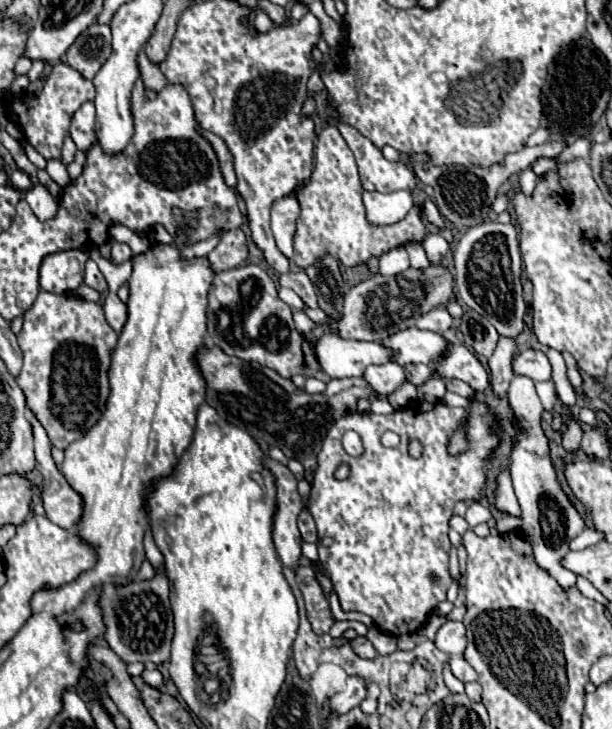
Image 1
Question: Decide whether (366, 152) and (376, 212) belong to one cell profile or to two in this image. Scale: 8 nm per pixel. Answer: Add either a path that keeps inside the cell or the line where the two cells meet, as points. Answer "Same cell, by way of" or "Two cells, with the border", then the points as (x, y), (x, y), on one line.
Two cells, with the border (364, 191), (378, 191), (381, 193), (390, 193), (393, 191), (405, 190), (408, 192), (412, 192)

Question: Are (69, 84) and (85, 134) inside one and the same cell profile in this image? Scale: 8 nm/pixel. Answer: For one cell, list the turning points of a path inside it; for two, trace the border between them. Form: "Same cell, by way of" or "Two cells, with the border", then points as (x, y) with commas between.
Two cells, with the border (68, 133), (73, 113), (77, 111), (77, 109), (79, 109), (79, 107), (83, 103), (94, 100)

